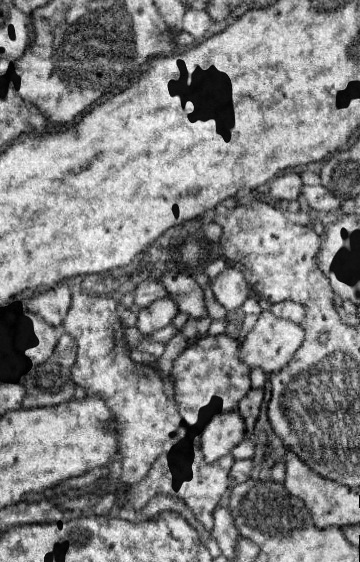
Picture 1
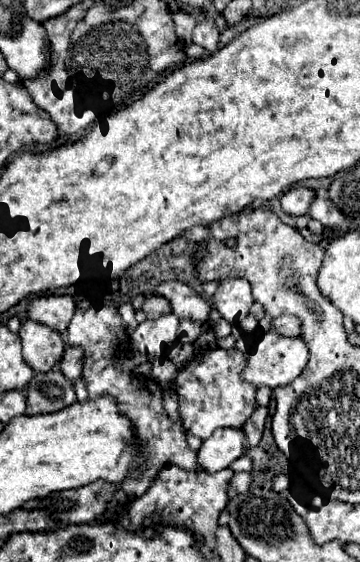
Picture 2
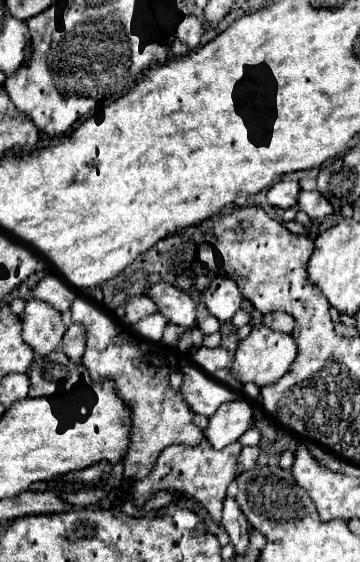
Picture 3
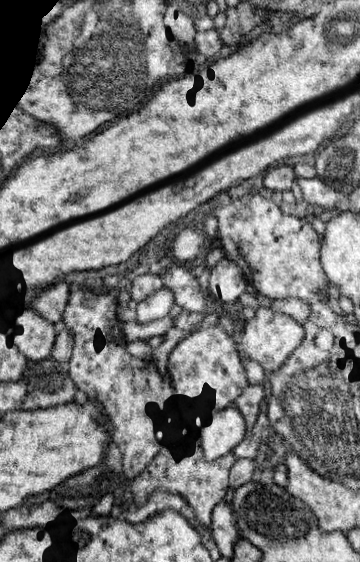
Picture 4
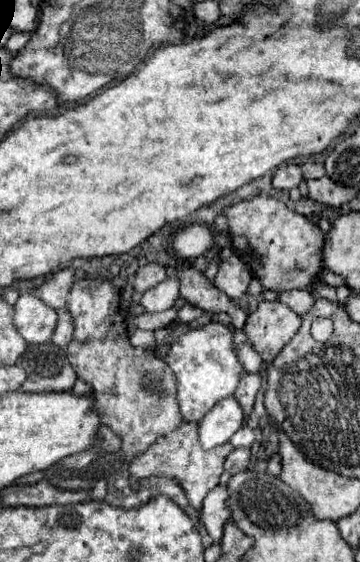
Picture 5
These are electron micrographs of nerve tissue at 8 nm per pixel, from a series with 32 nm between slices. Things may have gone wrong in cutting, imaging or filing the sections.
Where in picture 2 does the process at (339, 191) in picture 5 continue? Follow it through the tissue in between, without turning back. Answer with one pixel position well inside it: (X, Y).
(322, 210)

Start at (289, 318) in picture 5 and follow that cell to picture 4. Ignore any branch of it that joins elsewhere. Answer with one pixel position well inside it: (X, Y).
(268, 341)

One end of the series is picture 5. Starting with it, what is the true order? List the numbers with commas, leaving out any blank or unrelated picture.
5, 4, 1, 3, 2

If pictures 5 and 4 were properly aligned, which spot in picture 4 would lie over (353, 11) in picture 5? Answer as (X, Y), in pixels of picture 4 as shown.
(359, 45)

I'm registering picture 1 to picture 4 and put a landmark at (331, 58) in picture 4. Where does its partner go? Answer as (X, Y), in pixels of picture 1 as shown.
(316, 31)

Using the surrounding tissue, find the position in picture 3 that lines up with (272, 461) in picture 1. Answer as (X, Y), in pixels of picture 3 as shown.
(280, 448)

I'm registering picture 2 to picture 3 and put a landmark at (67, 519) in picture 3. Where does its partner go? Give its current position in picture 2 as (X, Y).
(62, 536)

